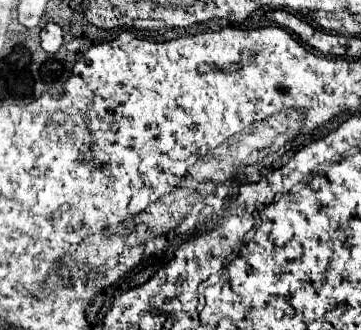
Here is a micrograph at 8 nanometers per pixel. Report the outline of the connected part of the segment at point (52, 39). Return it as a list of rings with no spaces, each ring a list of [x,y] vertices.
[[[53,22],[45,24],[43,30],[41,30],[41,48],[45,52],[57,52],[59,46],[61,46],[61,28]]]

